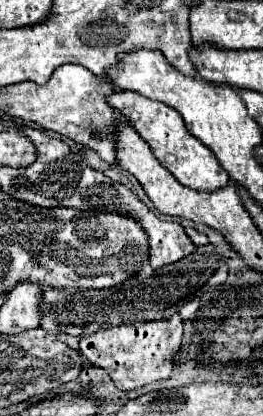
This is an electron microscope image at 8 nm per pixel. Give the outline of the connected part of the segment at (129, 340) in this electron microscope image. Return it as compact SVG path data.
M175 313L167 321L131 323L131 325L101 329L93 335L83 337L79 349L87 361L91 361L101 369L111 371L109 377L115 381L119 389L131 391L147 383L155 383L171 377L173 357L181 347L181 337L183 337L183 323L181 317Z

